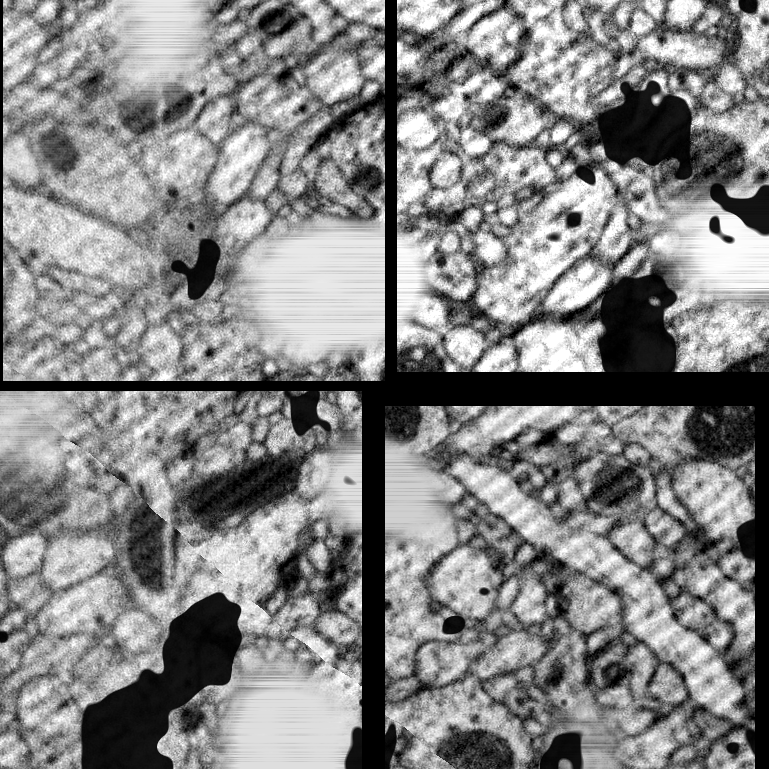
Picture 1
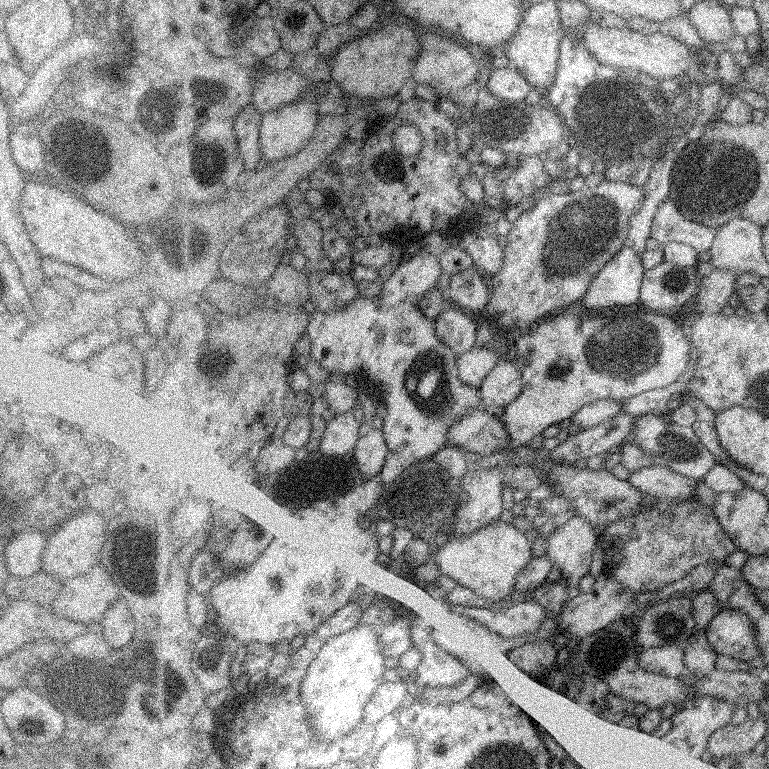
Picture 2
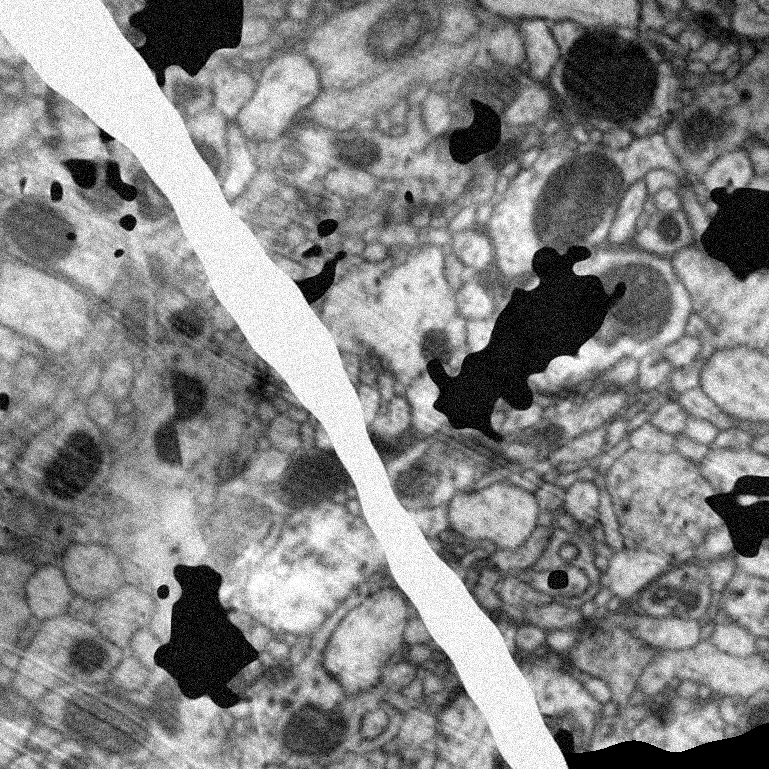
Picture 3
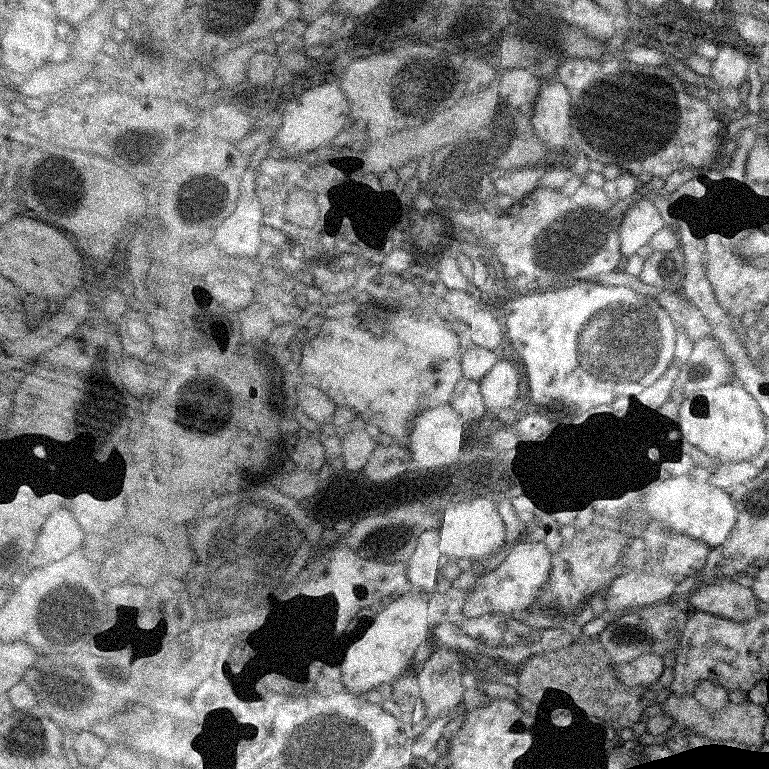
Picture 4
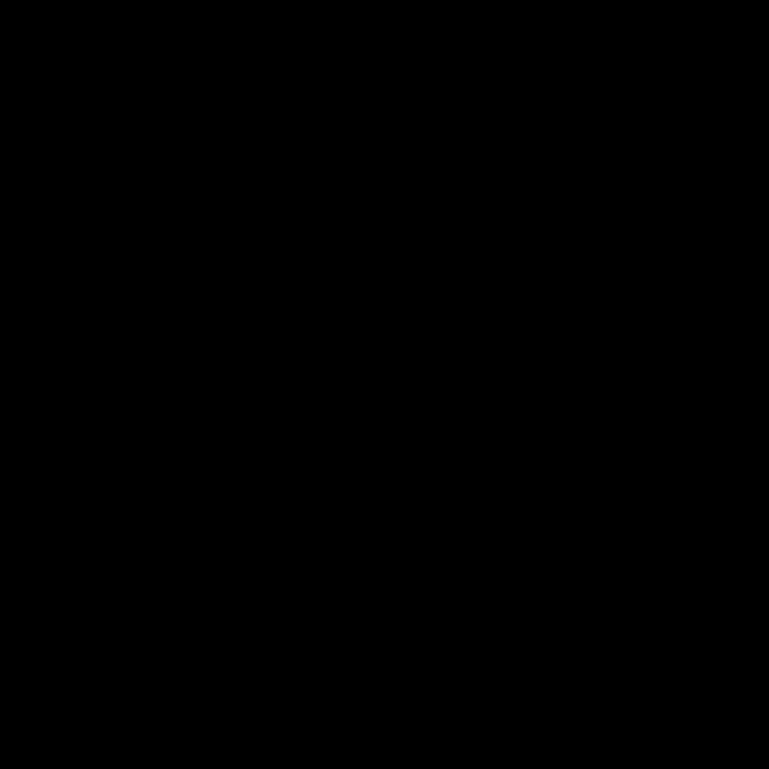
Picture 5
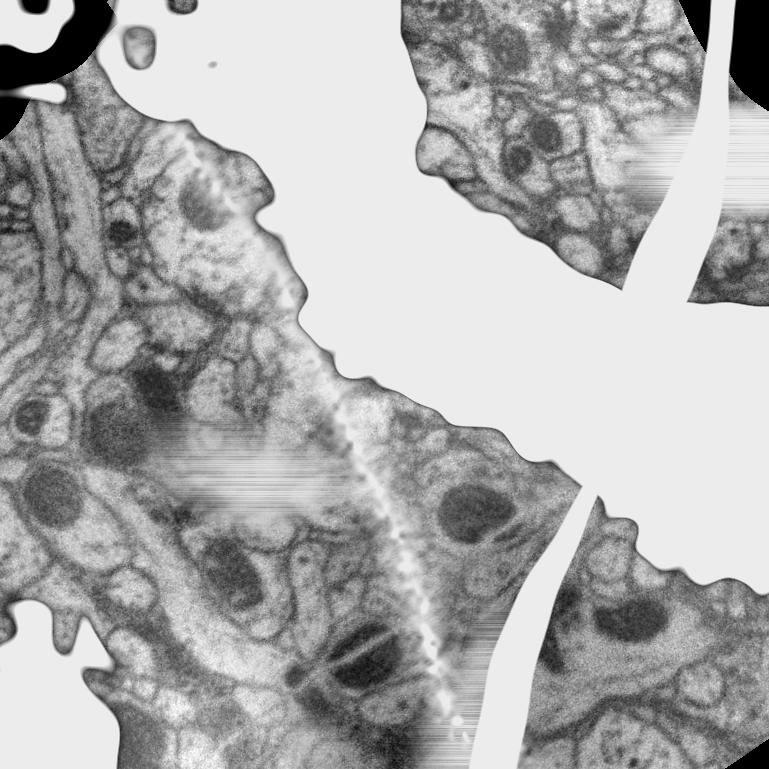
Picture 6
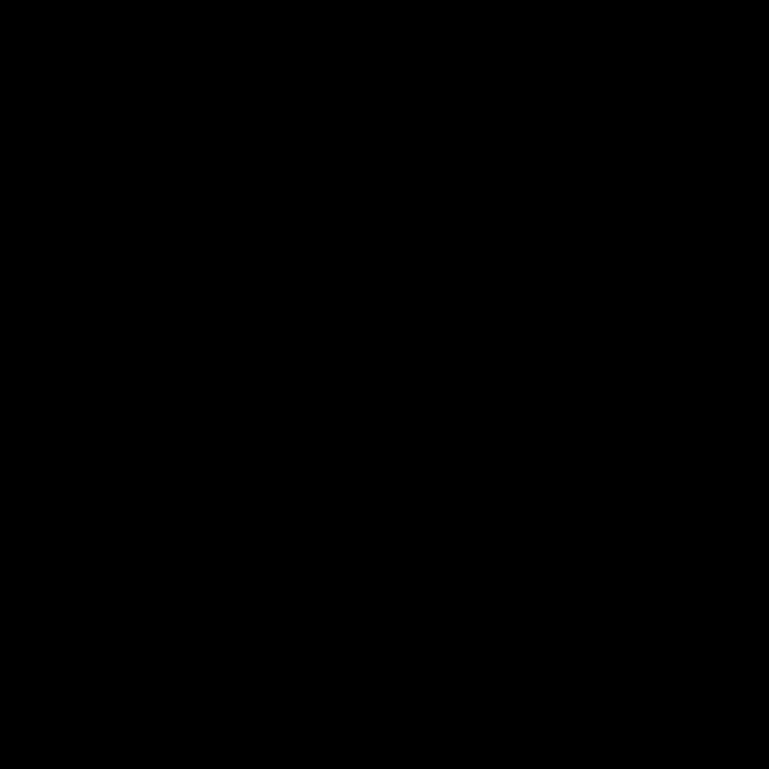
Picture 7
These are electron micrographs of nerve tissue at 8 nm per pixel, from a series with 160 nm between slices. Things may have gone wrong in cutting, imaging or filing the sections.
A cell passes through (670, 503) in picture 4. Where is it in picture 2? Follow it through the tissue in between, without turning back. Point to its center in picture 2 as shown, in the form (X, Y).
(754, 525)

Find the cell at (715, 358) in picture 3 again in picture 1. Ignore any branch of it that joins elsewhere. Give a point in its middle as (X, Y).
(718, 500)

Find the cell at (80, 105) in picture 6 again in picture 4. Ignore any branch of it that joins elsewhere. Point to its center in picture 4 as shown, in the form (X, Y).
(740, 287)

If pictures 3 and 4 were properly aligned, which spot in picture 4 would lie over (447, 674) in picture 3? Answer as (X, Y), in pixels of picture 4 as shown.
(451, 668)

